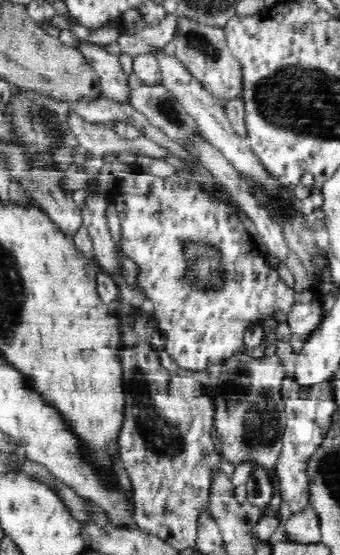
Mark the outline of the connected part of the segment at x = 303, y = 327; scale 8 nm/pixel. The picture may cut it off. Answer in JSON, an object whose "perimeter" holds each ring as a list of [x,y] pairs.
{"perimeter":[[[314,299],[308,303],[296,303],[289,313],[288,325],[290,330],[301,340],[306,341],[322,321],[324,311],[322,300]]]}

